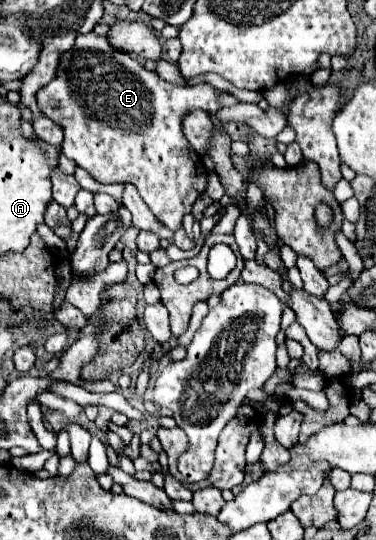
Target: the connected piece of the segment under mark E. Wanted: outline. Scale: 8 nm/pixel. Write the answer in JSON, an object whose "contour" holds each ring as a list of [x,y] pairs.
{"contour":[[[91,31],[77,35],[75,47],[61,55],[55,77],[37,93],[37,105],[43,115],[63,127],[65,141],[61,153],[65,157],[83,167],[99,183],[133,183],[153,215],[165,223],[165,227],[177,231],[181,229],[183,215],[193,209],[193,203],[207,189],[207,169],[203,167],[197,151],[187,141],[181,123],[185,115],[195,109],[216,113],[219,110],[220,92],[207,83],[195,87],[171,85],[155,71],[145,69],[137,59],[129,57],[129,53],[115,49],[105,35]]]}

